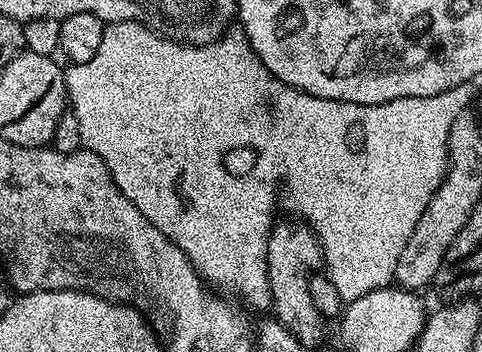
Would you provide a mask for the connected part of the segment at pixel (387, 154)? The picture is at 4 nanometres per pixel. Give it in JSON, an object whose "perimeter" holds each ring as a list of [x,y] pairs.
{"perimeter":[[[109,22],[102,32],[102,44],[96,55],[91,60],[86,60],[86,64],[69,65],[65,69],[64,86],[68,90],[70,113],[78,120],[81,147],[93,150],[103,160],[122,196],[126,196],[126,200],[130,200],[130,204],[134,204],[134,208],[138,208],[138,212],[142,212],[142,216],[146,216],[146,220],[150,220],[150,224],[154,224],[158,232],[162,232],[171,242],[178,244],[178,248],[182,248],[190,264],[213,291],[224,296],[233,294],[234,297],[241,298],[236,300],[245,307],[248,305],[256,310],[266,311],[272,304],[268,279],[268,233],[272,231],[277,217],[276,193],[280,190],[285,208],[292,213],[289,215],[305,223],[318,246],[320,242],[324,249],[323,269],[328,278],[334,280],[334,288],[338,288],[338,296],[342,296],[345,304],[358,300],[358,296],[366,296],[366,292],[381,290],[395,279],[398,256],[402,256],[402,248],[406,248],[408,234],[414,232],[414,224],[418,224],[422,212],[426,212],[434,192],[442,184],[444,173],[448,170],[450,124],[454,116],[462,112],[459,89],[425,98],[399,98],[373,106],[310,96],[278,81],[252,51],[244,31],[239,28],[229,29],[216,41],[208,42],[205,46],[190,46],[187,42],[162,38],[140,22]]]}

